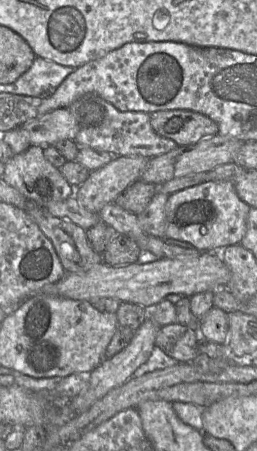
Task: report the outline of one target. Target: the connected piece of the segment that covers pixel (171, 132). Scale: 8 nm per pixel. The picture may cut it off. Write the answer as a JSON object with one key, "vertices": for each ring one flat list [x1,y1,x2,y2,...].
{"vertices":[[161,110,149,113,154,131,174,140,178,146,188,146,218,134,218,125,199,112,190,110]]}

